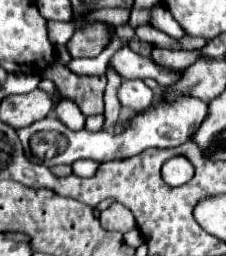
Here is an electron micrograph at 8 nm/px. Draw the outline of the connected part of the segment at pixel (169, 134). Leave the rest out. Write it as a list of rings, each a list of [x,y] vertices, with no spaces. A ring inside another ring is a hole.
[[[161,89],[155,91],[155,101],[153,105],[143,113],[143,115],[137,115],[133,119],[129,119],[129,127],[121,133],[121,135],[113,135],[111,131],[97,131],[97,133],[91,133],[91,131],[71,131],[67,129],[59,119],[55,117],[45,117],[25,129],[19,129],[17,135],[23,143],[23,149],[27,153],[29,159],[31,157],[31,151],[29,151],[29,139],[33,133],[37,131],[43,131],[43,129],[53,129],[53,131],[59,131],[67,137],[69,145],[67,149],[53,157],[53,159],[47,159],[47,161],[41,161],[43,165],[51,167],[51,165],[59,165],[59,163],[75,163],[79,159],[93,159],[93,161],[113,161],[113,159],[127,159],[127,157],[133,157],[137,153],[141,153],[143,149],[149,149],[149,147],[157,147],[157,149],[165,149],[165,147],[177,147],[181,143],[187,143],[193,139],[193,135],[197,133],[197,127],[201,127],[201,123],[205,121],[205,115],[207,115],[207,105],[195,97],[181,97],[177,99],[177,103],[163,103],[163,99],[159,97]]]

